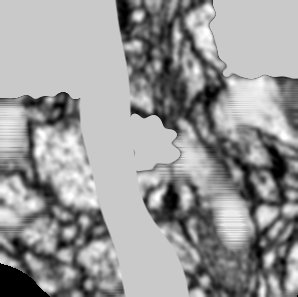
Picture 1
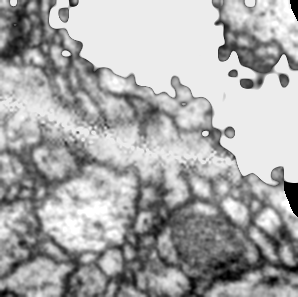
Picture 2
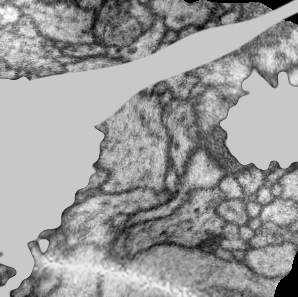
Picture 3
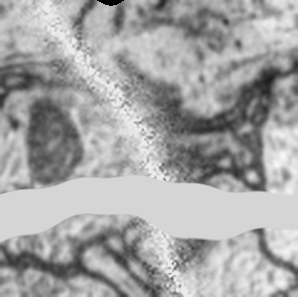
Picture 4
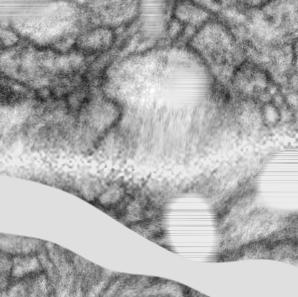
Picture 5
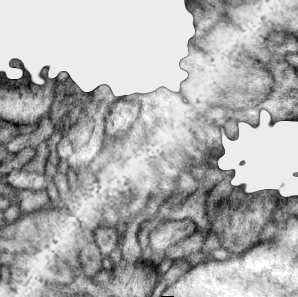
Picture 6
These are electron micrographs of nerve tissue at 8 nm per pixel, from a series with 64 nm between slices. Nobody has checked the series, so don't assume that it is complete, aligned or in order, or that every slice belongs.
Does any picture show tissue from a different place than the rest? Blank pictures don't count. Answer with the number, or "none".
4

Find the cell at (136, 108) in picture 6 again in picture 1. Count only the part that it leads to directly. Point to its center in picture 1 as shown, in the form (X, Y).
(141, 96)

